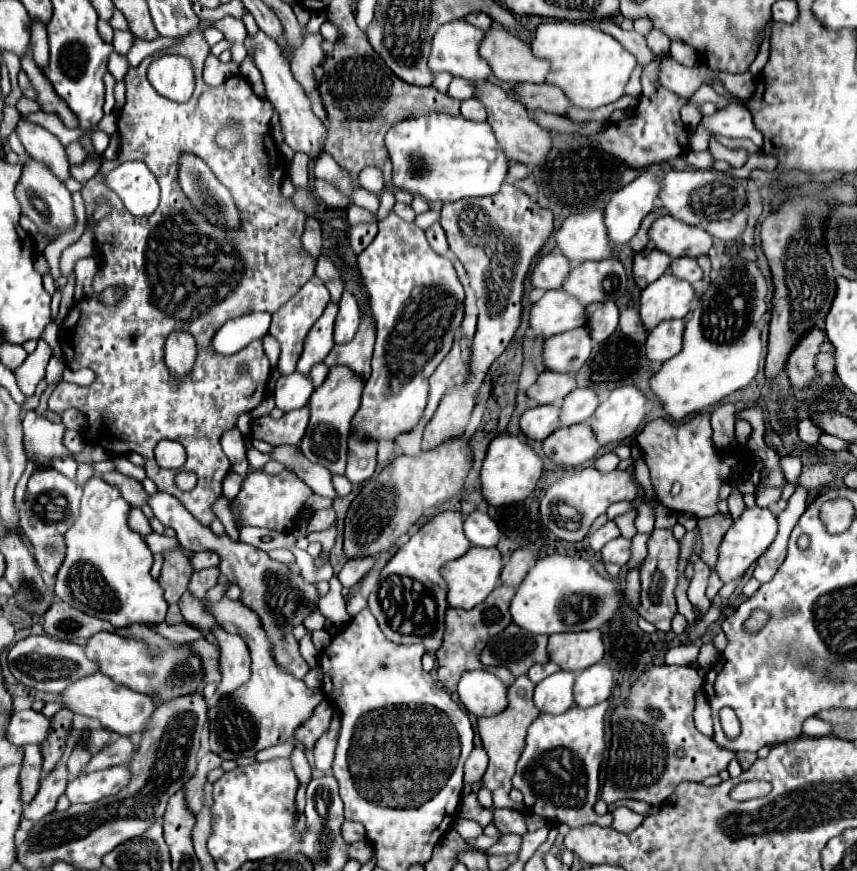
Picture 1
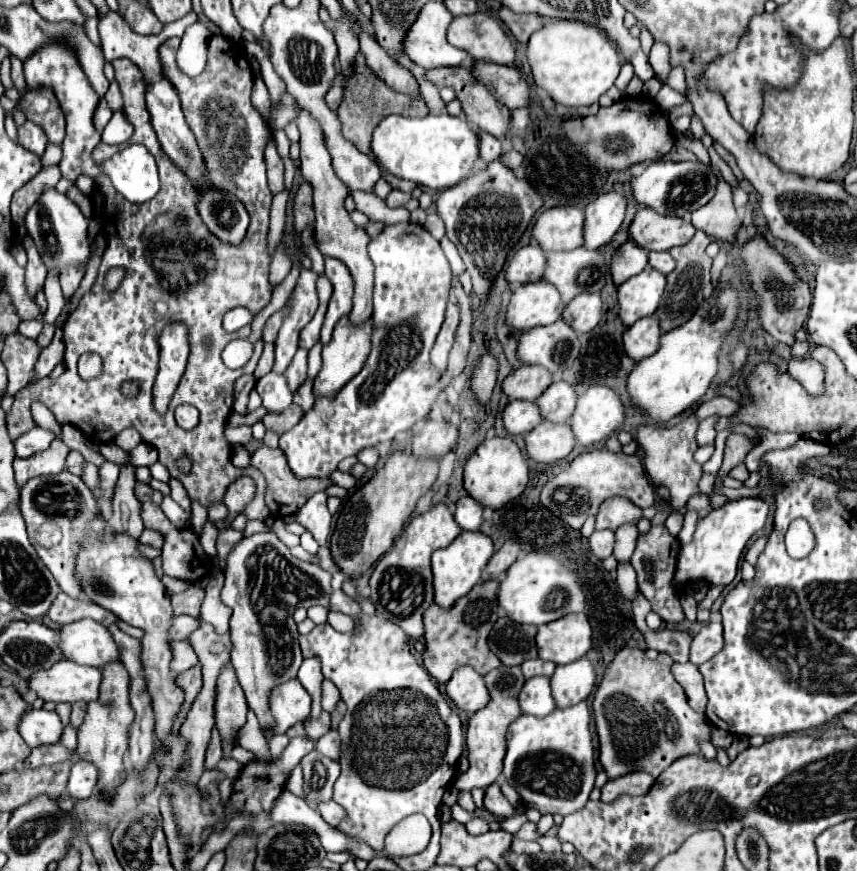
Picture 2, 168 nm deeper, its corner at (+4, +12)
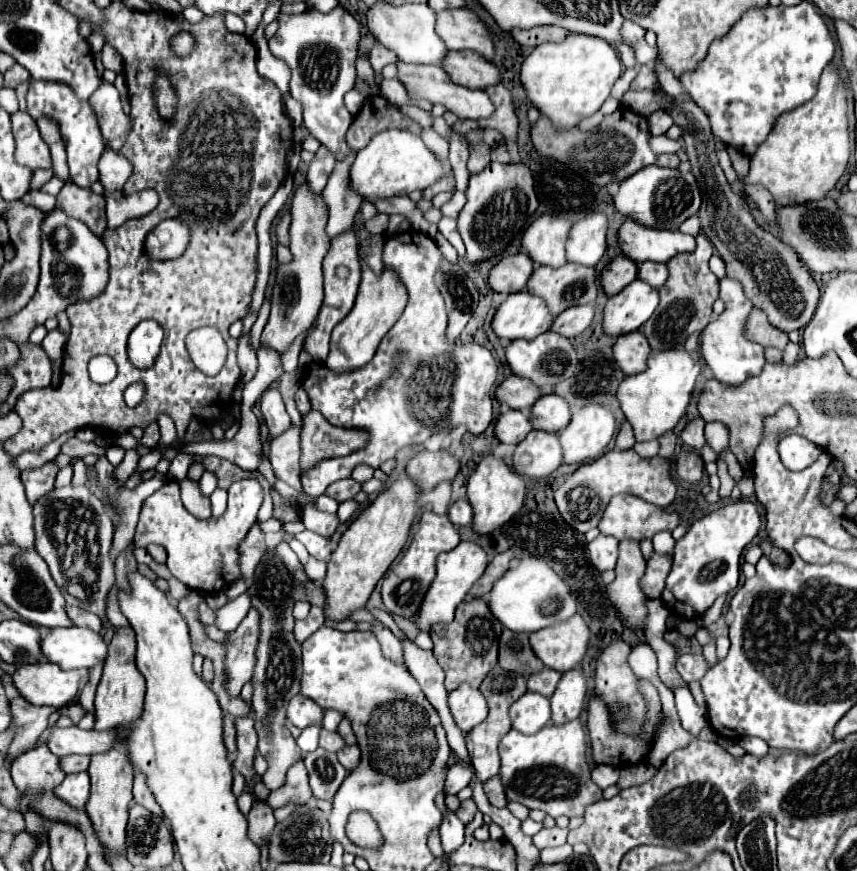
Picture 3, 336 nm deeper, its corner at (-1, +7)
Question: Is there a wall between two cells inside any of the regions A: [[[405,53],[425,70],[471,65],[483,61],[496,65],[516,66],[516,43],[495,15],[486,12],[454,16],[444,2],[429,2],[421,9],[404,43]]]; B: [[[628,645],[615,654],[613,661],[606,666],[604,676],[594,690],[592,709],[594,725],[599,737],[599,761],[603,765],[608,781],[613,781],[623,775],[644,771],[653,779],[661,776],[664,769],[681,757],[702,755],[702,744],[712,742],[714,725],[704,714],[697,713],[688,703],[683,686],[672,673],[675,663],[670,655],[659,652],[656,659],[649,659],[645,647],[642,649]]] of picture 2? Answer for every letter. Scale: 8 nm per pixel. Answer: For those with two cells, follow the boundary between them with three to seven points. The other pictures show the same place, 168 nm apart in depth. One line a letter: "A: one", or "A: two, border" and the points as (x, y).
A: two, border (454, 16), (447, 29), (447, 39), (452, 45), (462, 48), (468, 54), (471, 61)
B: one

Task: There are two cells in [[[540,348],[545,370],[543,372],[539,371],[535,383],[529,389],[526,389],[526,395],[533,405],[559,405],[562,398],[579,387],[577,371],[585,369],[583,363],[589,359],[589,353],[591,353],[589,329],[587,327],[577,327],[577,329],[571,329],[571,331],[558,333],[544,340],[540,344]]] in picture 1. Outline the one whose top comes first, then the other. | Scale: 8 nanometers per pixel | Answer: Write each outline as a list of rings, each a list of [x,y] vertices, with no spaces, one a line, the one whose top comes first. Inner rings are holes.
[[[587,327],[548,337],[540,344],[545,370],[577,376],[591,353],[591,335]]]
[[[544,370],[539,371],[535,383],[526,389],[526,395],[533,405],[559,405],[562,398],[578,387],[577,376]]]

